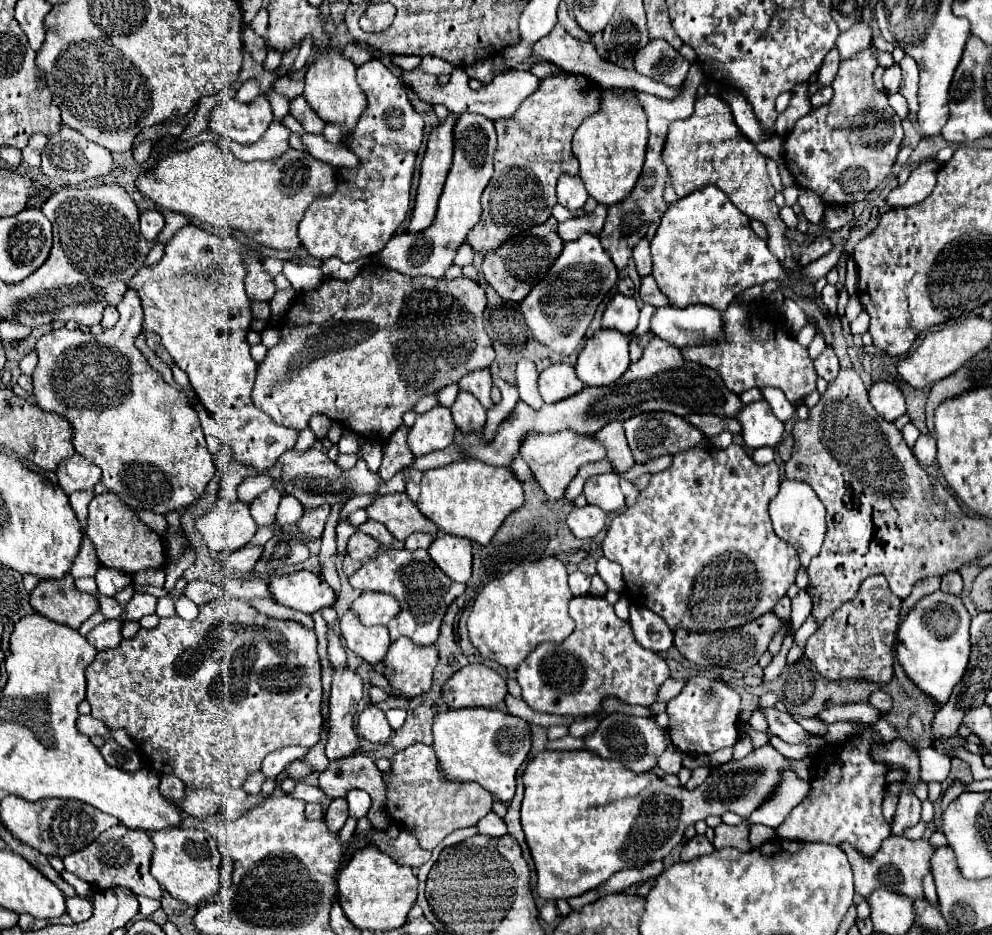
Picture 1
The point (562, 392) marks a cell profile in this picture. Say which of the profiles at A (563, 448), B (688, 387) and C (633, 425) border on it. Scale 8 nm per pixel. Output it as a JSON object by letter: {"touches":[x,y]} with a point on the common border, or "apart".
{"A":"apart","B":{"touches":[564,397]},"C":"apart"}

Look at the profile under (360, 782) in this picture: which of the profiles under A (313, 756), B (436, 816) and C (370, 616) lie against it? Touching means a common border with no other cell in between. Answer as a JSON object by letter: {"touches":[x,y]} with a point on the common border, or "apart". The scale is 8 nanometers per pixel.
{"A":{"touches":[325,768]},"B":{"touches":[386,790]},"C":"apart"}

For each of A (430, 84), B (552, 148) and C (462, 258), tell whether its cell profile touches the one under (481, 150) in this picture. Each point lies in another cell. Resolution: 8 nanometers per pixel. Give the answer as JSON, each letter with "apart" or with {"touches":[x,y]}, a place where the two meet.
{"A":{"touches":[477,113]},"B":{"touches":[494,153]},"C":{"touches":[457,252]}}

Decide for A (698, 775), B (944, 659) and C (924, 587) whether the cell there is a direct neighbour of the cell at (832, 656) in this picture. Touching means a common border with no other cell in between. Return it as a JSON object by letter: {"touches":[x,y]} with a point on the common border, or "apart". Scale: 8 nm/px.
{"A":"apart","B":{"touches":[895,640]},"C":{"touches":[900,609]}}

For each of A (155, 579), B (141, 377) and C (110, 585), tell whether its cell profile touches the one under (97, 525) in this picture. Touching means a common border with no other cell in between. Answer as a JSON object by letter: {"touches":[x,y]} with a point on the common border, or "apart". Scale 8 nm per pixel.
{"A":{"touches":[146,569]},"B":{"touches":[121,500]},"C":{"touches":[116,569]}}

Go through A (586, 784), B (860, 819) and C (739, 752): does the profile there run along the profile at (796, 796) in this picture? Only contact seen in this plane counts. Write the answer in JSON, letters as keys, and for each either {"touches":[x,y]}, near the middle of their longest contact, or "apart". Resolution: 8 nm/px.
{"A":{"touches":[777,783]},"B":{"touches":[795,806]},"C":"apart"}

